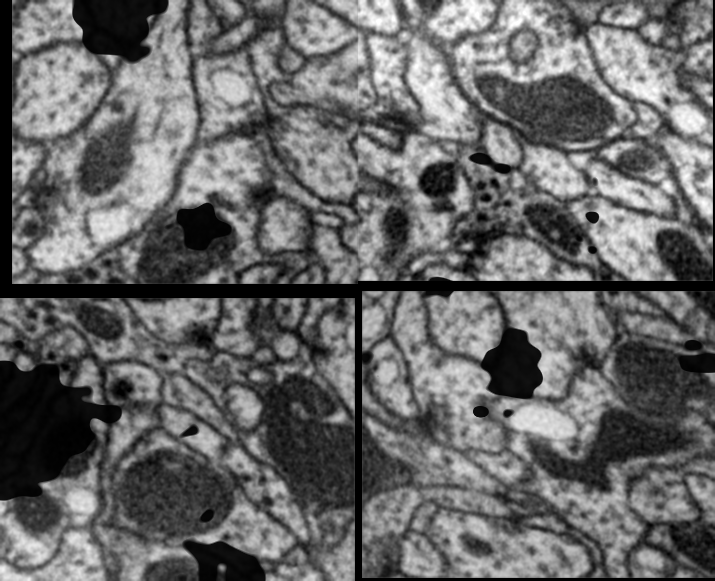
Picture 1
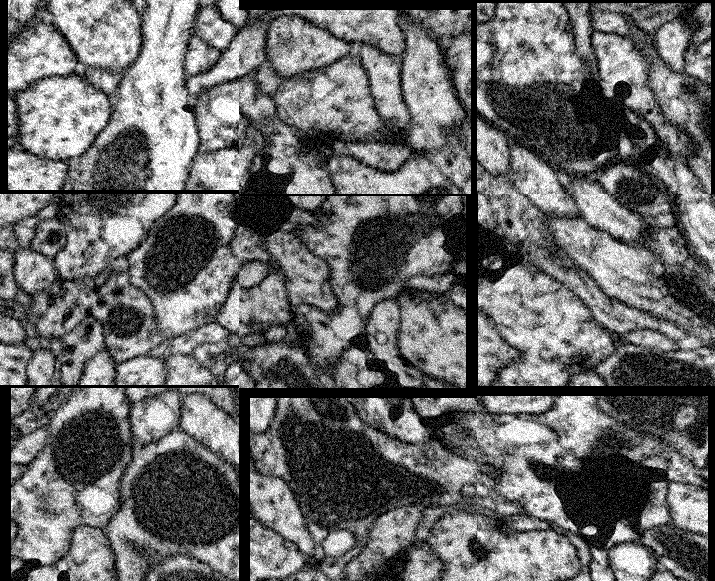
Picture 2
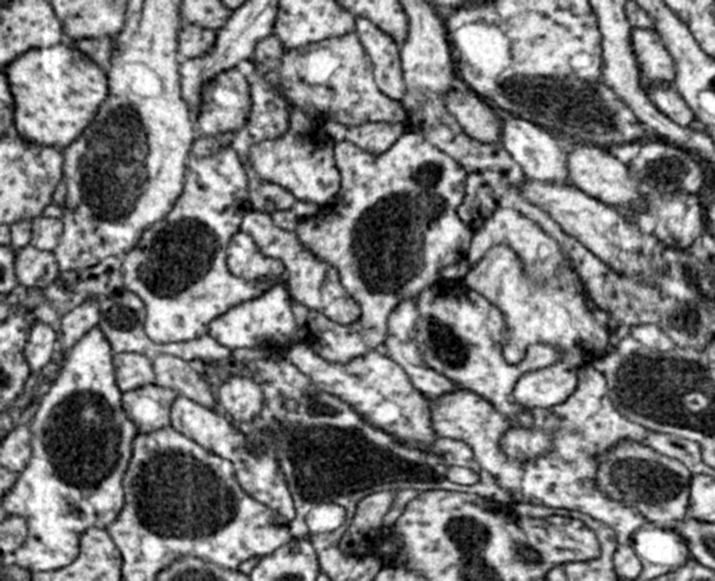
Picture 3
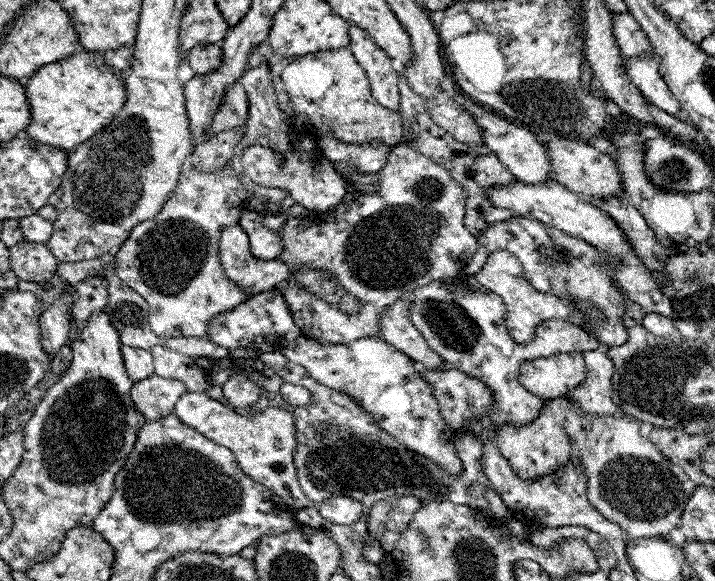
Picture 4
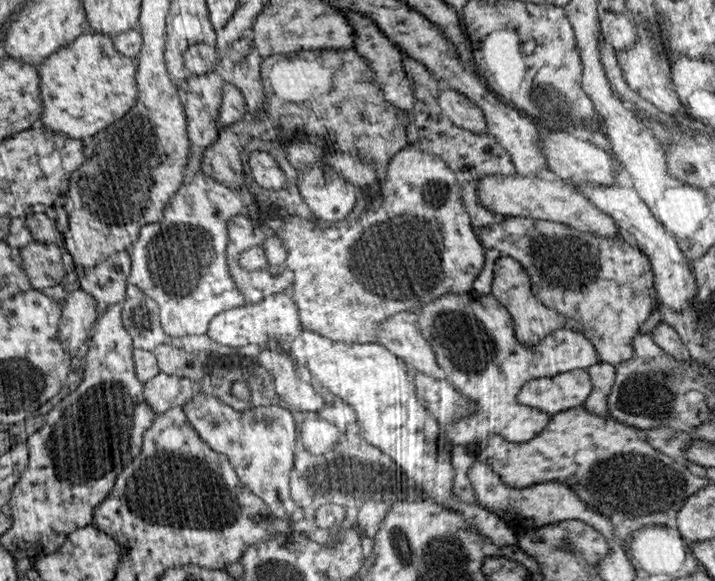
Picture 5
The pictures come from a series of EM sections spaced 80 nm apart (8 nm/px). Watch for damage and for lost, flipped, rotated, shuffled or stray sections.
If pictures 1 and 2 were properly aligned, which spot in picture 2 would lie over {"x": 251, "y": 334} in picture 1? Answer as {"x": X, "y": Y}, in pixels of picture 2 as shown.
{"x": 240, "y": 316}

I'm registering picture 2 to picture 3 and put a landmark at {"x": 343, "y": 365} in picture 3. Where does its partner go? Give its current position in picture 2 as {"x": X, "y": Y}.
{"x": 328, "y": 354}

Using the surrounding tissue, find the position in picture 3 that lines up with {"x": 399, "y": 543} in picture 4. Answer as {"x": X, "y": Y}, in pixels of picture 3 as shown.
{"x": 388, "y": 534}

